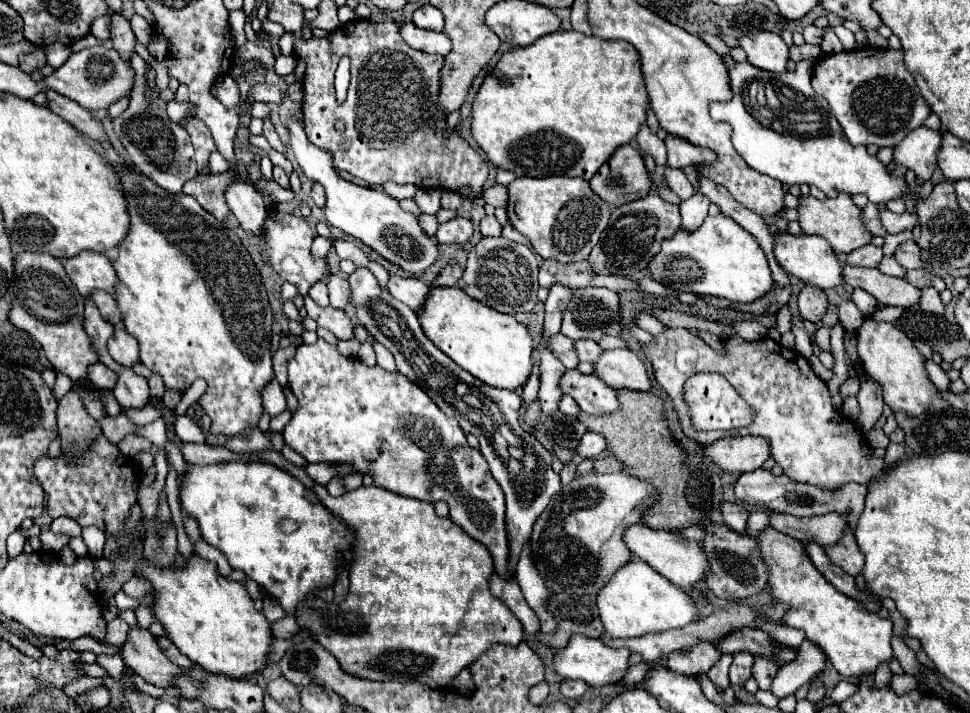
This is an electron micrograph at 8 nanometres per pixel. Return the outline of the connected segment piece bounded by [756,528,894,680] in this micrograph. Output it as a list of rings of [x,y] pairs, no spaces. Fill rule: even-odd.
[[[764,528],[758,532],[756,542],[760,544],[762,556],[770,568],[770,586],[774,596],[772,604],[790,604],[790,610],[784,616],[786,626],[804,630],[806,638],[824,650],[842,676],[858,680],[874,674],[880,664],[890,664],[894,658],[890,646],[890,618],[880,618],[878,614],[868,612],[862,602],[838,592],[830,582],[826,582],[826,578],[810,562],[802,542],[774,528]]]

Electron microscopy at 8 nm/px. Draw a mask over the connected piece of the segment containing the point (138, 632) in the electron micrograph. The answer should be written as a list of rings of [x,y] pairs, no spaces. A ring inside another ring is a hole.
[[[132,628],[126,644],[120,646],[120,650],[124,664],[130,666],[148,684],[154,684],[158,688],[174,686],[176,678],[186,672],[164,656],[164,652],[158,648],[156,638],[144,628]]]

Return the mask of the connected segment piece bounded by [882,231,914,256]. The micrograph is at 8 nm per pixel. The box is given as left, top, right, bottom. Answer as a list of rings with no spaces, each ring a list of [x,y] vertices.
[[[904,231],[898,233],[896,235],[887,235],[884,237],[884,244],[882,246],[882,251],[884,256],[891,256],[893,255],[894,251],[903,242],[908,240],[913,240],[913,233],[912,231]]]

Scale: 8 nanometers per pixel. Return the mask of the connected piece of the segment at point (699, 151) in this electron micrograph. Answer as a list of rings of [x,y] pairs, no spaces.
[[[668,136],[666,138],[666,148],[668,148],[668,166],[670,168],[678,168],[678,170],[682,170],[682,168],[686,168],[690,164],[698,164],[702,160],[710,160],[712,158],[710,150],[692,146],[686,140],[676,138],[676,136]]]

